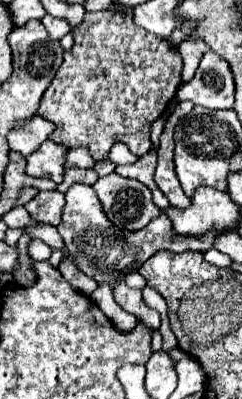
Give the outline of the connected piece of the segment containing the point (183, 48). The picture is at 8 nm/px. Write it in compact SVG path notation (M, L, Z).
M187 40L181 46L177 46L181 58L183 58L183 70L181 70L181 80L189 82L197 70L197 64L201 60L201 52L207 52L207 44L201 40Z

